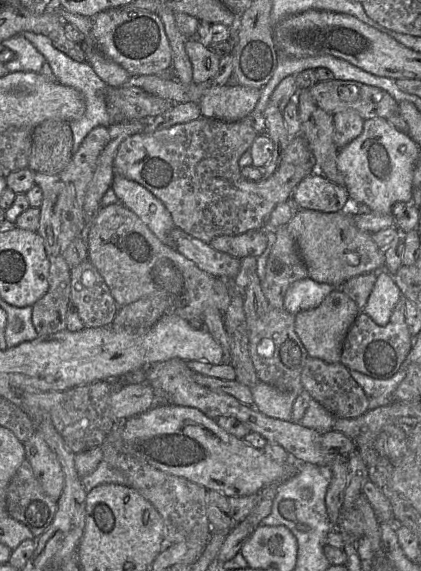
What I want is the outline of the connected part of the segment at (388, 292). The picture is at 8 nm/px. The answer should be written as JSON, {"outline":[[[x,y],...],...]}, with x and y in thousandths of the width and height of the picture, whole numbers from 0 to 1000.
{"outline":[[[919,476],[895,480],[884,511],[865,538],[865,546],[898,569],[924,564],[943,529],[957,522],[955,513],[933,490],[933,482]]]}

